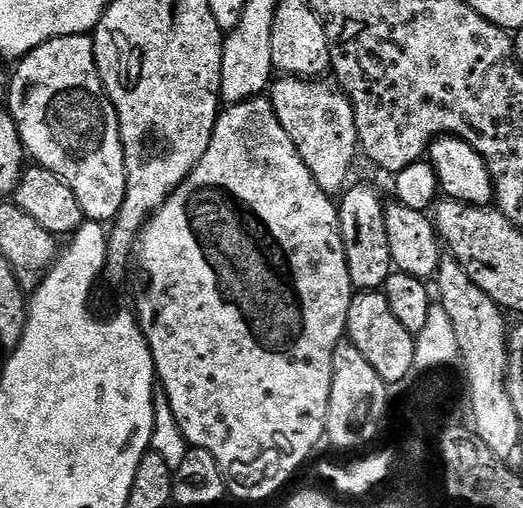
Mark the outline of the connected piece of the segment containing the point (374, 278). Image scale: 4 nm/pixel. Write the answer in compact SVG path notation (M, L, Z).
M366 183L360 184L359 187L352 187L341 196L342 203L340 199L337 204L338 220L344 237L344 253L348 261L350 280L355 289L365 293L385 288L388 277L392 274L394 258L392 249L388 245L384 202L382 203L381 197Z

